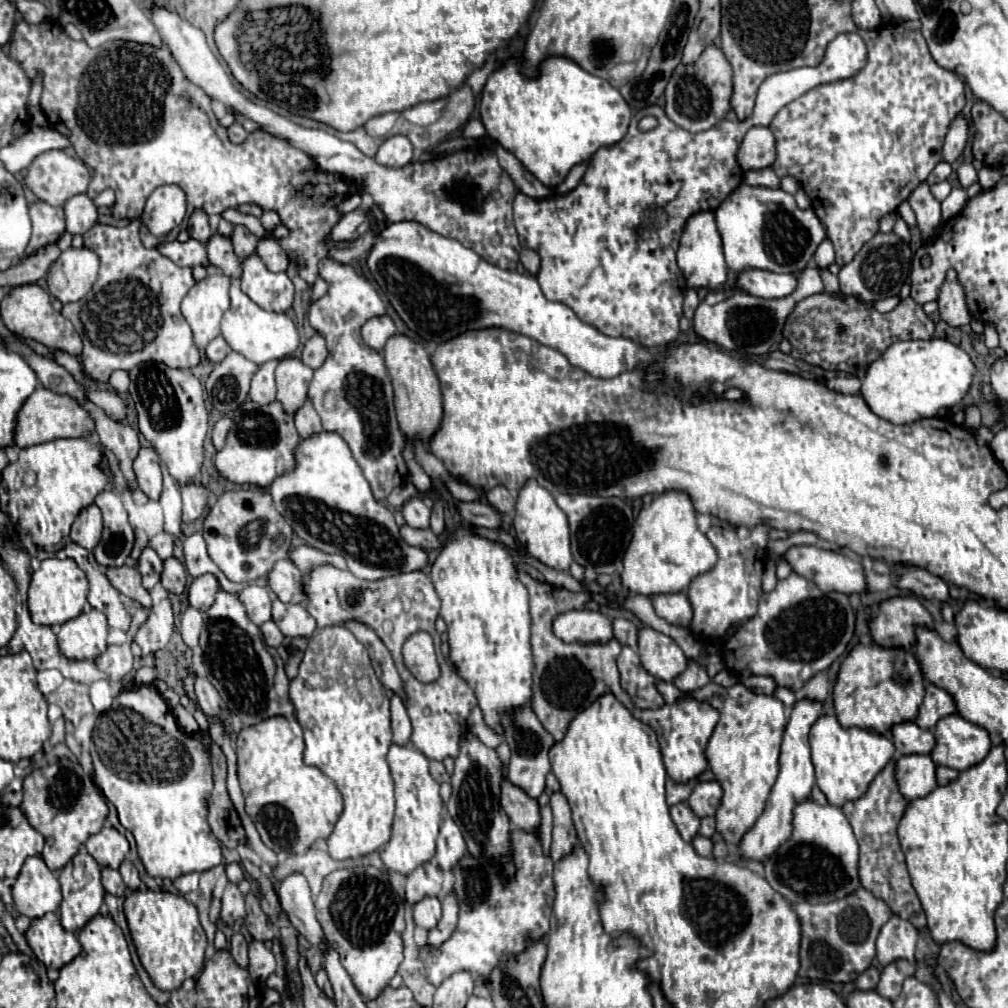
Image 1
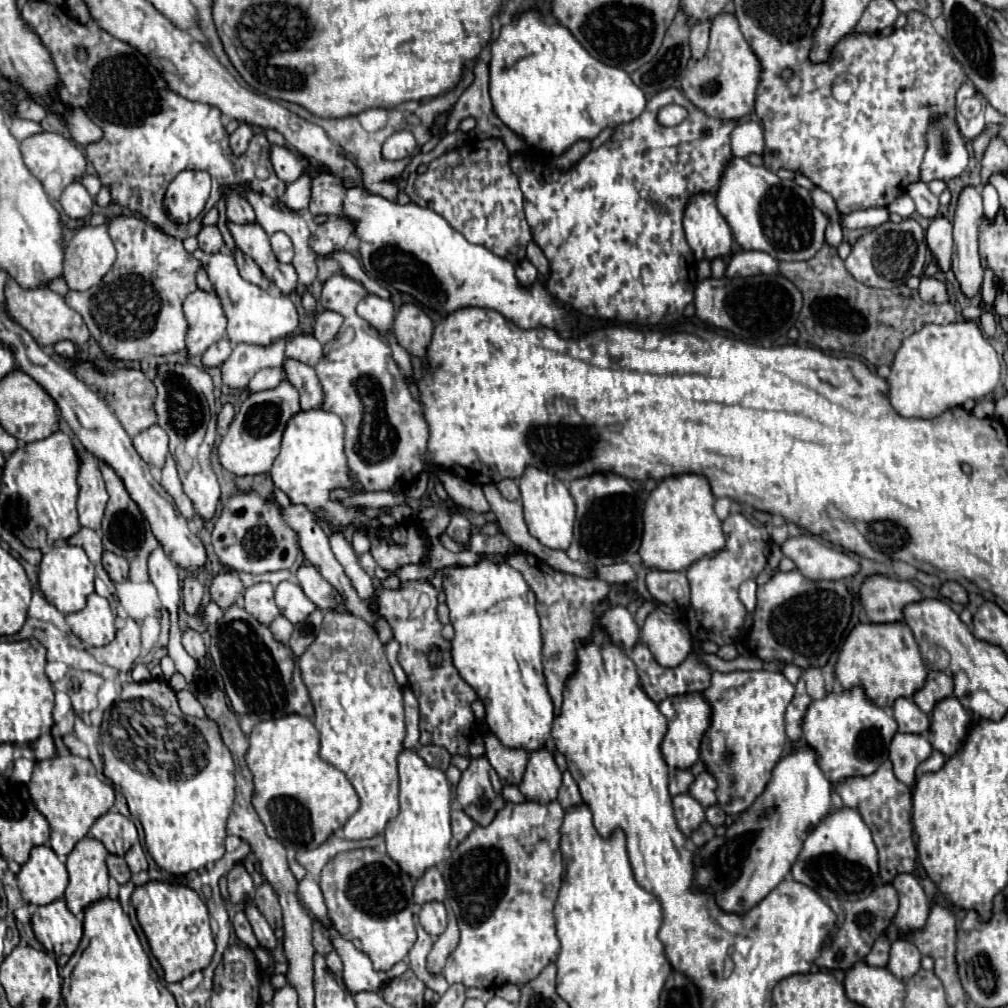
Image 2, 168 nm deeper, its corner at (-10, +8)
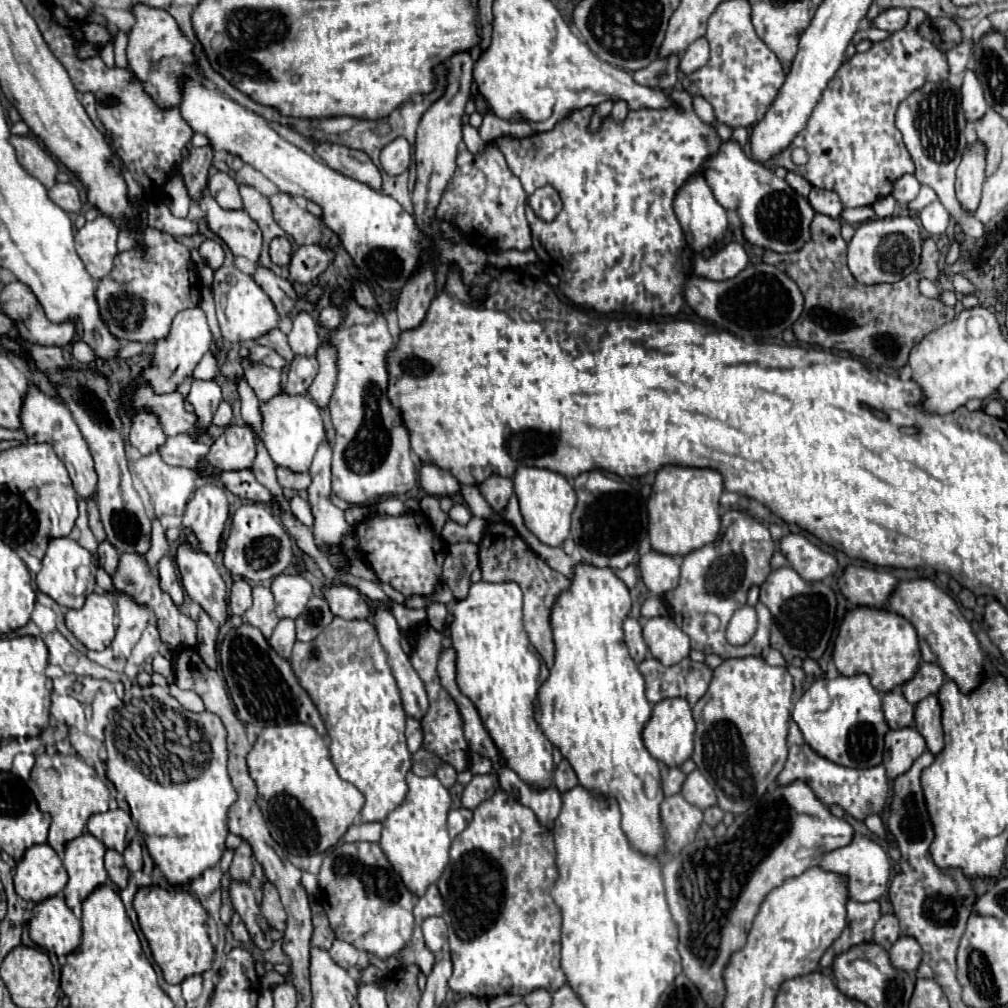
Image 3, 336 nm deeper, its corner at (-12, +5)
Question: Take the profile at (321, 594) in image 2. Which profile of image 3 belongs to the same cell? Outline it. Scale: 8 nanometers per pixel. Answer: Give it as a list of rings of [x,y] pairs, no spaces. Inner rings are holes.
[[[323,585],[323,597],[329,603],[329,609],[333,615],[343,619],[365,619],[369,617],[371,609],[365,601],[365,597],[349,585]]]

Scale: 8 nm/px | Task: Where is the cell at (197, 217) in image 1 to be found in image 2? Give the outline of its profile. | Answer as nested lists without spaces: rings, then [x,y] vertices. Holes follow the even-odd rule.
[[[203,226],[201,232],[197,234],[197,240],[199,240],[199,248],[207,254],[219,252],[223,246],[223,238],[221,238],[217,226]]]

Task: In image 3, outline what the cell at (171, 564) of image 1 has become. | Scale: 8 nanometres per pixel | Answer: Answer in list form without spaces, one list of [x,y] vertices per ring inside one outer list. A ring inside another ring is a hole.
[[[201,609],[199,619],[197,619],[197,653],[205,661],[209,669],[217,669],[217,651],[215,651],[215,641],[217,641],[217,629],[219,625],[205,615]]]

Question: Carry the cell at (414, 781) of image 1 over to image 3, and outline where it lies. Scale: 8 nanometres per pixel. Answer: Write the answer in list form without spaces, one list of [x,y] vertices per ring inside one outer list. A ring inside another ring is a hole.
[[[411,771],[407,773],[407,785],[409,785],[409,791],[407,791],[405,801],[385,819],[383,835],[381,835],[379,845],[385,851],[389,863],[393,865],[393,869],[401,875],[407,889],[421,897],[427,891],[427,887],[441,877],[441,873],[443,873],[443,869],[449,861],[451,839],[449,839],[449,833],[447,833],[447,813],[451,809],[451,795],[437,777],[419,777]]]

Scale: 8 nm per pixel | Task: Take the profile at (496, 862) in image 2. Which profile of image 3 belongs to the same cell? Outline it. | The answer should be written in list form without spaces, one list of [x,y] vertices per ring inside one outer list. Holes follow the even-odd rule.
[[[499,789],[473,811],[469,827],[453,839],[451,861],[437,881],[445,901],[443,917],[449,927],[453,959],[449,987],[455,993],[491,999],[497,995],[525,995],[537,987],[555,991],[565,983],[565,973],[559,967],[561,913],[551,897],[555,881],[557,865],[553,831],[543,827],[529,807],[517,803],[511,795]]]

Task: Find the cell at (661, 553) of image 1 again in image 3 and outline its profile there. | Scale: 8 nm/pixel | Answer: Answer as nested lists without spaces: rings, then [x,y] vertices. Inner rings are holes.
[[[667,465],[657,471],[655,485],[647,503],[649,541],[653,551],[685,557],[689,551],[715,543],[719,537],[719,497],[723,493],[721,475],[713,469]]]

